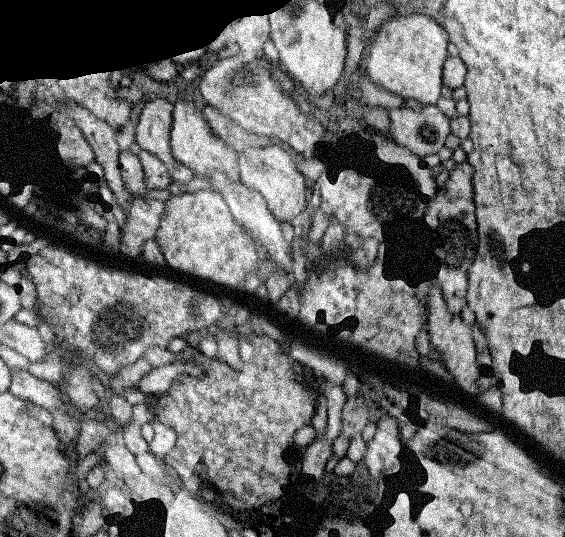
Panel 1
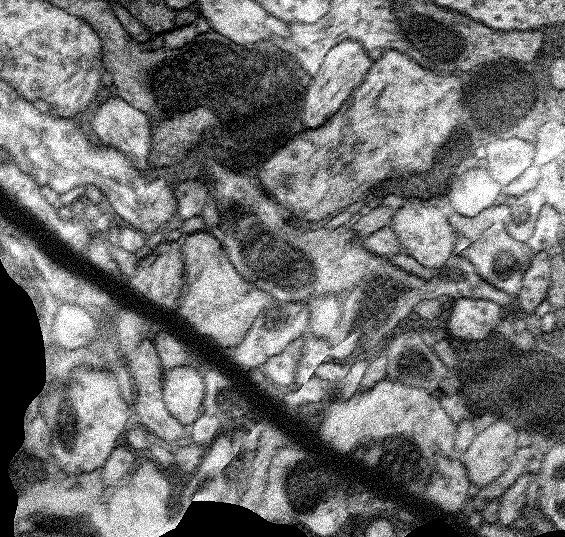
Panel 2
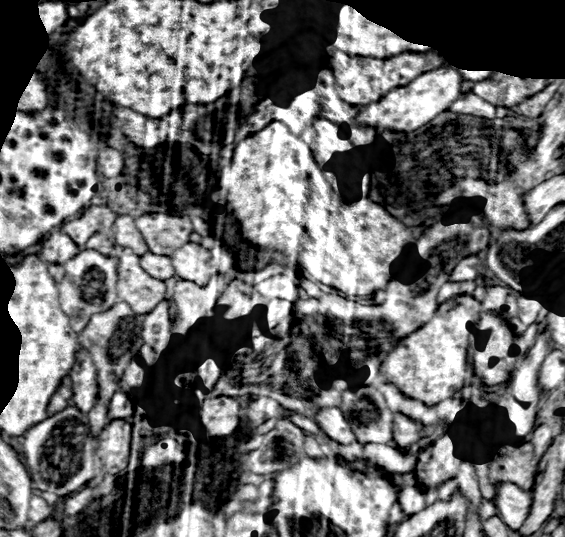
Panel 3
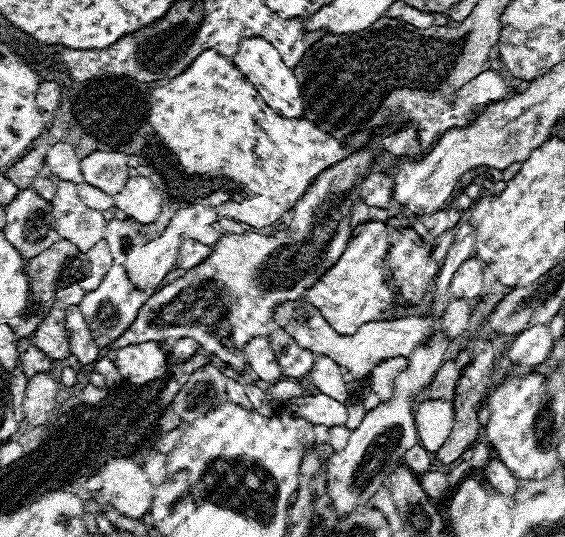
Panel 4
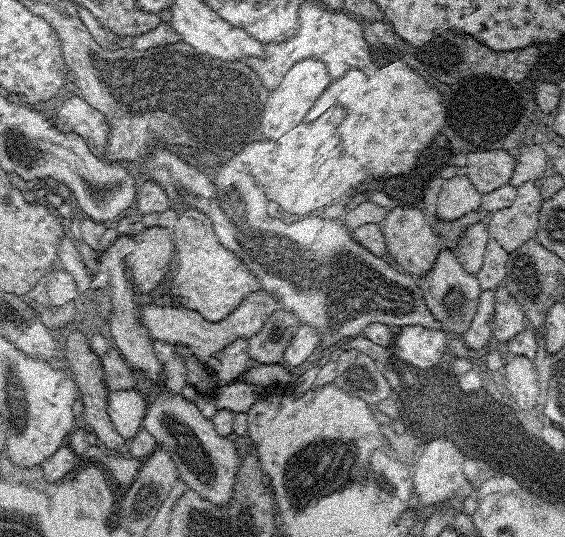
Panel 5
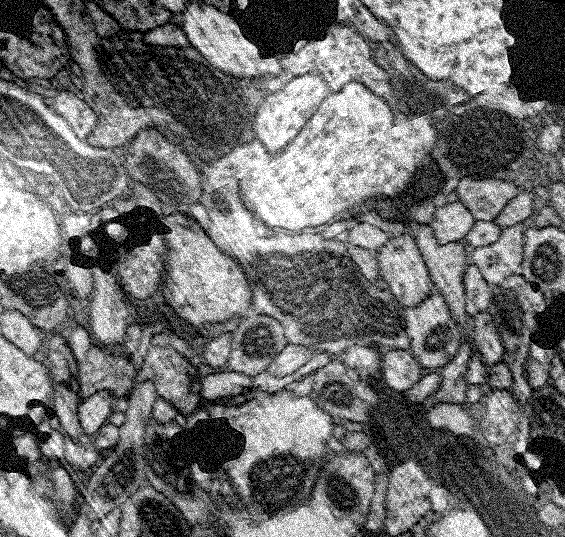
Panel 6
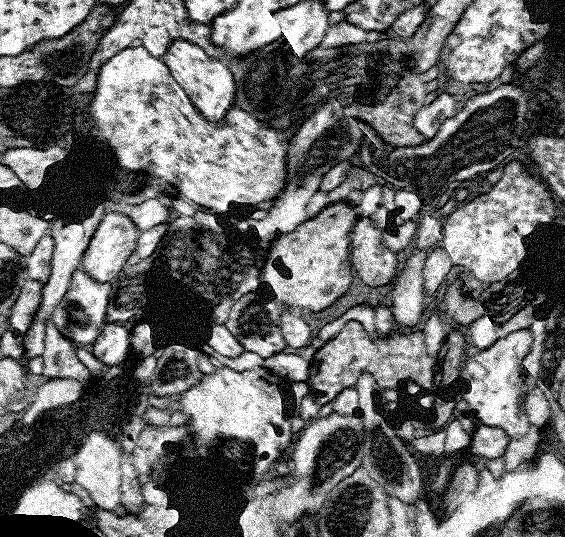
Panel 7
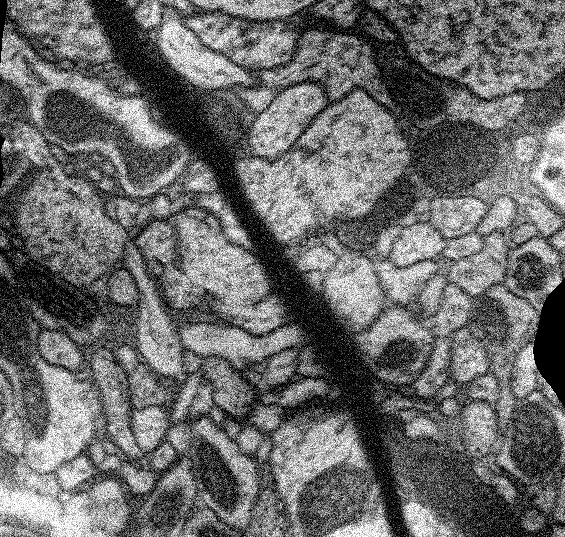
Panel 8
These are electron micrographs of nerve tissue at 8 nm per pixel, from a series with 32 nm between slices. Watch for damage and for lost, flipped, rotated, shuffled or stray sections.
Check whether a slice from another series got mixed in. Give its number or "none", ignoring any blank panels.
1

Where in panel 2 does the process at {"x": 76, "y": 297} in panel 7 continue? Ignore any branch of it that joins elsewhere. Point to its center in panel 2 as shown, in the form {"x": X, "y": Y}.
{"x": 502, "y": 260}

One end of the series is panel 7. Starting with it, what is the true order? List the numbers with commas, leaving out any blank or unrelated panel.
7, 6, 3, 8, 5, 4, 2

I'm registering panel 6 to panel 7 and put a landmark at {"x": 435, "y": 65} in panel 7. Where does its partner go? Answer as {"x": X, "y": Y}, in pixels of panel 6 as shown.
{"x": 75, "y": 64}

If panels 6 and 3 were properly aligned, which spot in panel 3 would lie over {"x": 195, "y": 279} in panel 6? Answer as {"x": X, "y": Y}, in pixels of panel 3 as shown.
{"x": 436, "y": 360}

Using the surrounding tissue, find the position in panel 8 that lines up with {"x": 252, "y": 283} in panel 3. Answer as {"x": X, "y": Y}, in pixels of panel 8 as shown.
{"x": 347, "y": 259}

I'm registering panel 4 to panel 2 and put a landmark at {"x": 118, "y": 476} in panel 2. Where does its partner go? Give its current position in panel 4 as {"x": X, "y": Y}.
{"x": 497, "y": 490}

